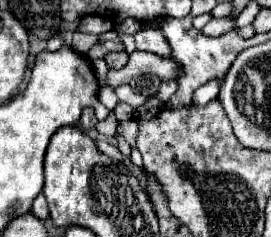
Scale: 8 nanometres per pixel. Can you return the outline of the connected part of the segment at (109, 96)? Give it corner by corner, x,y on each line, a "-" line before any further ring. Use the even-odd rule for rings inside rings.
111,87
102,88
99,91
98,98
109,110
113,110
119,102
115,91

